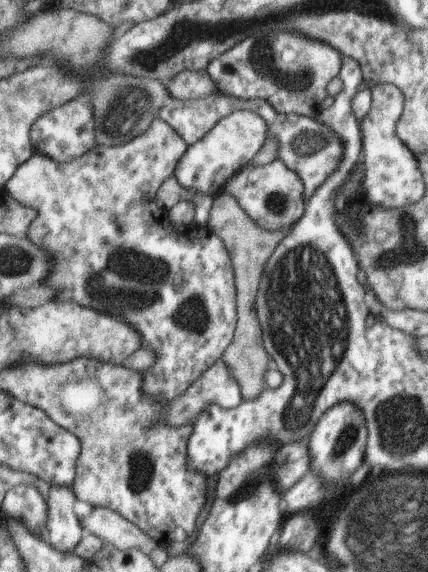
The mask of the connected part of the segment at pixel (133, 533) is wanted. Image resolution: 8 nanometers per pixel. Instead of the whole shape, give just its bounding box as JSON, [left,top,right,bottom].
[81,508,158,555]

